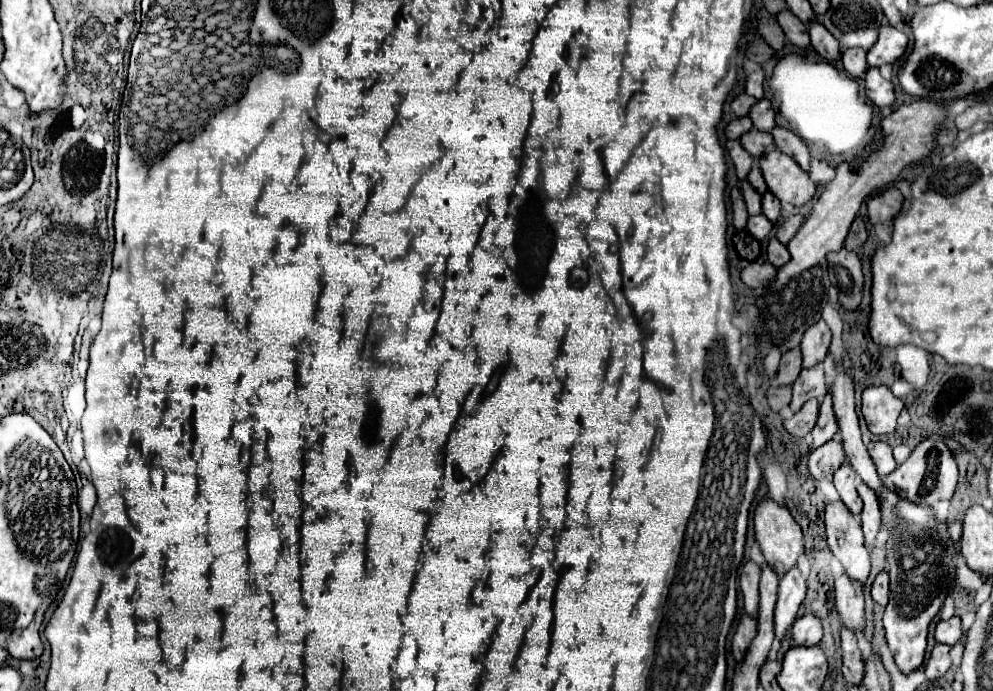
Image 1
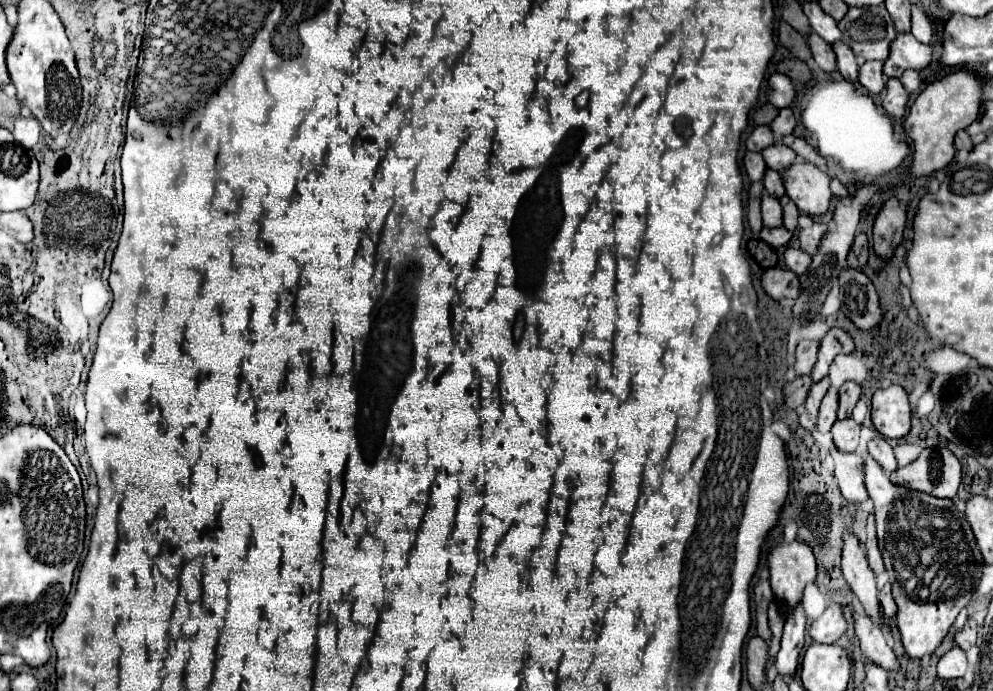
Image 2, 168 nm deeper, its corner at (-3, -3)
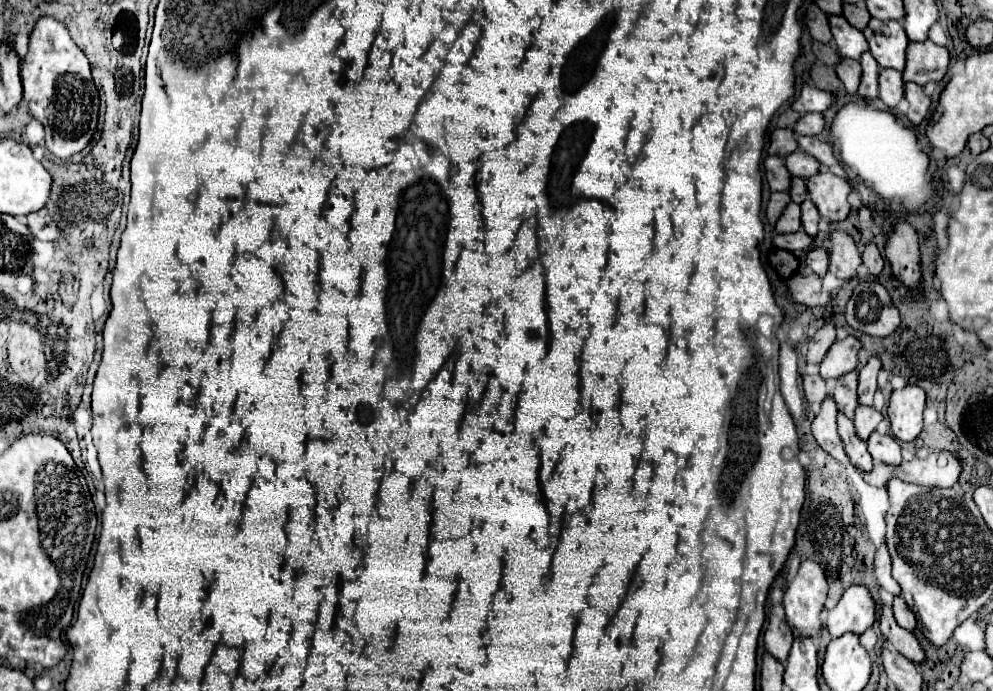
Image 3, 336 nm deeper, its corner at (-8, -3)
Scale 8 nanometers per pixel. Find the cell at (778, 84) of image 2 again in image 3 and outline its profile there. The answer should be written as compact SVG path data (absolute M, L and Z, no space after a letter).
M803 86L801 96L795 98L791 108L799 114L809 114L809 112L825 112L835 104L835 96L829 92L823 92L815 86Z

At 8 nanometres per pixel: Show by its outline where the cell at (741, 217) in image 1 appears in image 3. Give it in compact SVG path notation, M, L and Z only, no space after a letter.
M773 192L773 194L771 194L769 204L767 204L767 210L765 210L767 220L769 220L771 226L775 226L775 222L779 220L779 216L783 214L783 210L785 210L785 206L787 206L789 202L791 202L791 198L789 198L787 192Z

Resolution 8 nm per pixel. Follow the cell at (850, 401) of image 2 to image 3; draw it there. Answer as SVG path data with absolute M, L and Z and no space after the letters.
M873 356L869 364L859 372L859 404L867 404L867 406L873 404L879 370L881 370L881 360Z

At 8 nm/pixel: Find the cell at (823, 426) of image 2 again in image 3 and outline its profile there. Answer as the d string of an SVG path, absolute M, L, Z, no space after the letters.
M857 370L843 374L841 378L837 378L837 386L833 392L833 398L837 402L837 408L845 412L847 418L853 418L855 408L859 406L857 402Z

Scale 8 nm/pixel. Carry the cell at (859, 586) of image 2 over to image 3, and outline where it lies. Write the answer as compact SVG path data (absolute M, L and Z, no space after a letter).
M883 606L883 614L881 614L881 632L883 632L883 636L885 636L905 658L909 658L909 660L915 662L915 664L923 664L923 662L925 662L927 656L925 656L921 644L917 642L915 634L903 630L903 628L895 622L893 612L891 612L891 608L887 608L887 606Z

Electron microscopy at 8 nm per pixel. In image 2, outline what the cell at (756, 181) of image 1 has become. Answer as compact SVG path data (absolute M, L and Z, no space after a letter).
M766 170L762 184L764 184L764 190L768 194L772 194L774 198L780 198L784 194L784 184L782 184L782 178L776 170Z

